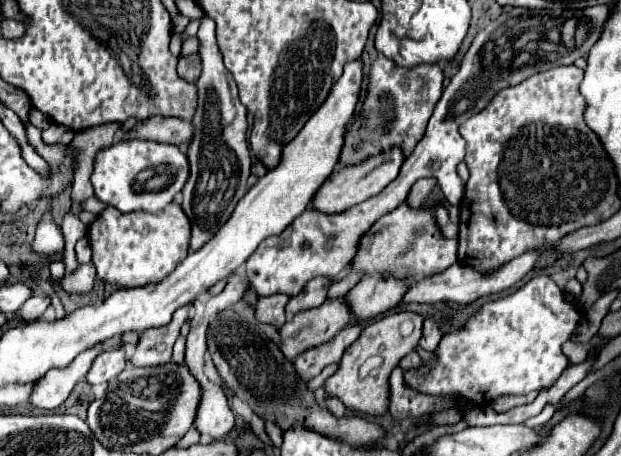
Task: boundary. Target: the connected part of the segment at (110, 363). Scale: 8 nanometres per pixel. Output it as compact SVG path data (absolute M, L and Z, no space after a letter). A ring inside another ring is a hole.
M119 346L115 350L105 350L101 352L91 370L87 372L87 382L89 384L101 384L101 382L109 382L111 378L115 378L117 374L121 374L127 366L127 360L125 360L125 346Z

